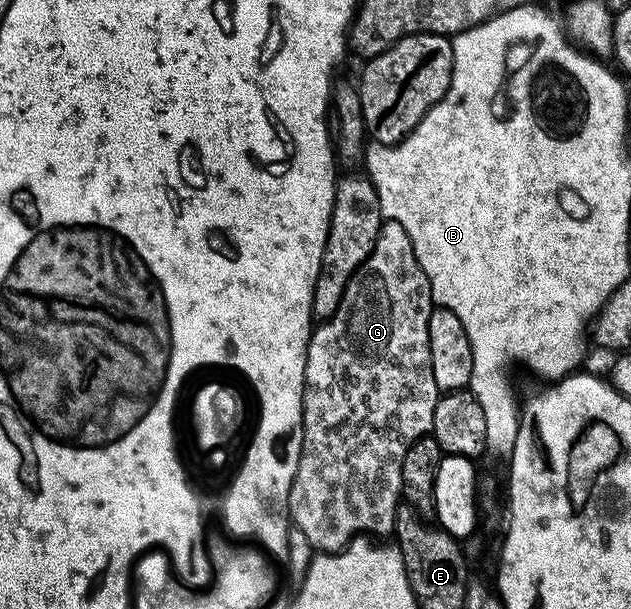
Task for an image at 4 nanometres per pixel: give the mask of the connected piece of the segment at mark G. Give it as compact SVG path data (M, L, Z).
M385 220L377 235L373 252L361 263L359 270L355 270L351 282L347 282L347 290L343 290L339 310L335 310L335 314L330 320L320 321L309 337L309 349L305 363L303 422L301 423L303 438L301 439L299 466L295 470L295 478L291 482L289 491L289 518L292 527L303 530L303 534L307 534L309 545L318 553L340 552L355 538L364 536L385 538L381 536L388 537L393 531L395 514L403 500L401 495L403 458L413 443L432 433L435 422L435 406L439 399L439 393L435 386L435 374L431 371L431 346L427 338L427 322L431 322L434 307L427 274L423 274L423 270L415 258L411 238L407 238L407 230L403 230L403 226L399 226L399 222Z

